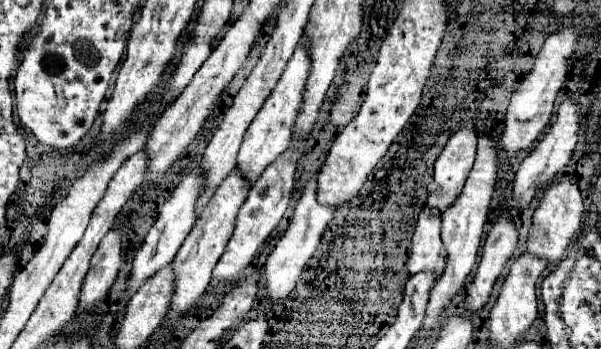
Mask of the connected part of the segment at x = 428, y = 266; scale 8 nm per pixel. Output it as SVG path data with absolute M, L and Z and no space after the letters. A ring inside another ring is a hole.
M421 212L415 232L413 232L413 242L411 242L411 254L407 260L407 272L409 278L415 276L417 272L431 270L439 278L443 268L445 268L445 248L439 238L441 222L439 216L433 216L433 212Z

